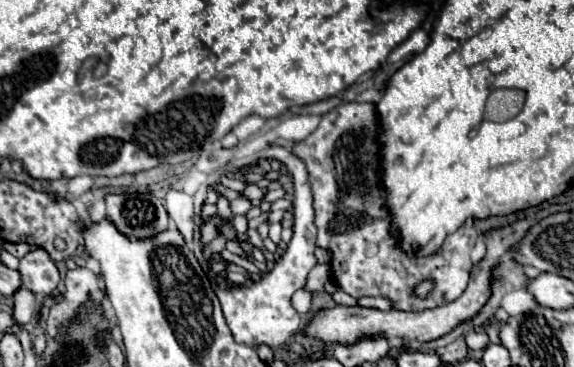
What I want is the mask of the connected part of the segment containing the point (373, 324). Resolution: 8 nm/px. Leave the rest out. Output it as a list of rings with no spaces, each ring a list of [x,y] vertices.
[[[493,229],[485,235],[485,243],[487,243],[487,255],[483,257],[483,261],[479,261],[477,265],[473,265],[471,269],[471,279],[467,289],[463,291],[463,295],[443,307],[435,307],[435,309],[425,309],[425,311],[377,311],[377,309],[365,309],[365,307],[341,307],[335,305],[331,309],[321,309],[317,311],[311,321],[301,329],[301,335],[311,337],[311,339],[321,339],[323,343],[341,343],[341,345],[353,345],[359,339],[365,337],[401,337],[405,341],[405,345],[409,341],[435,341],[443,335],[447,335],[449,331],[453,331],[459,323],[471,321],[481,309],[483,305],[489,301],[491,297],[491,281],[493,281],[493,269],[499,261],[499,257],[503,255],[503,229]]]

